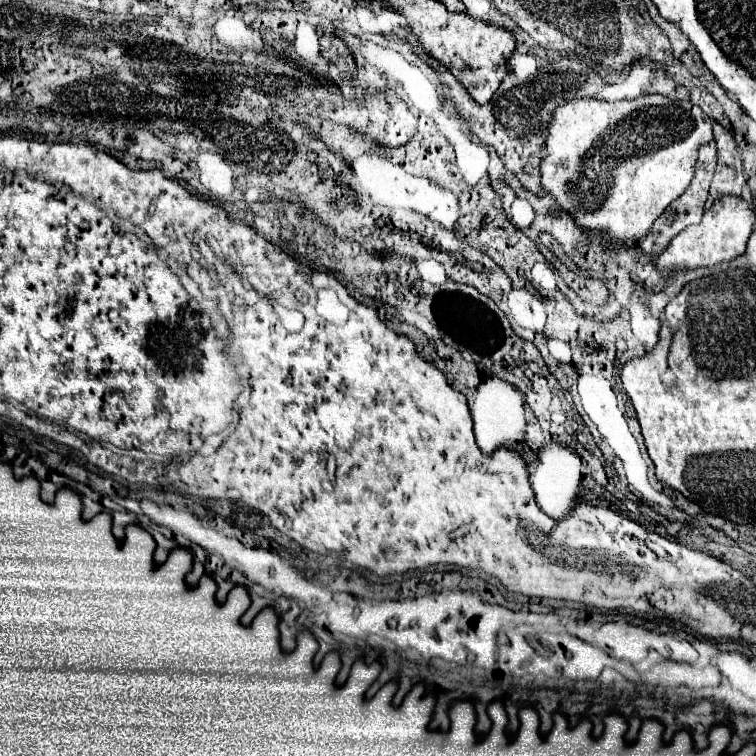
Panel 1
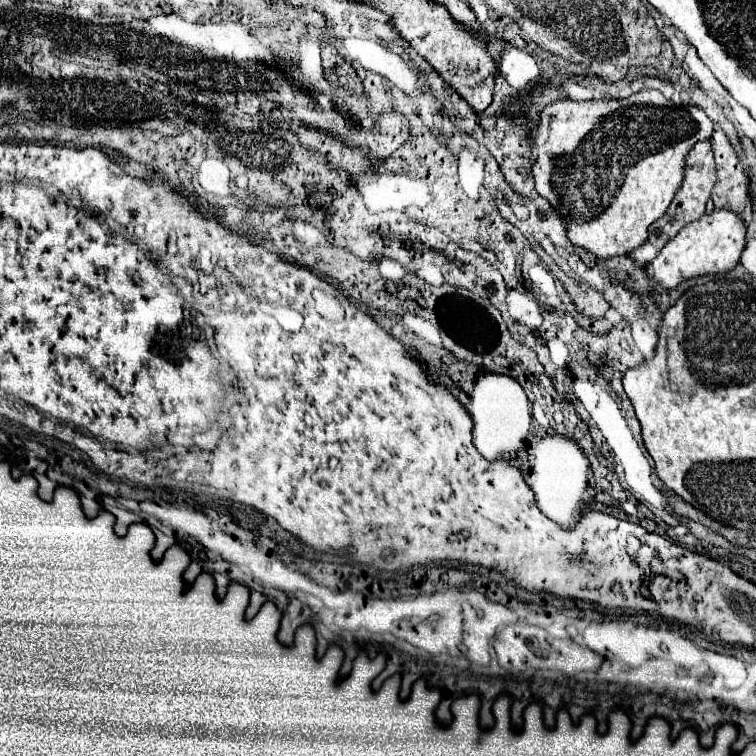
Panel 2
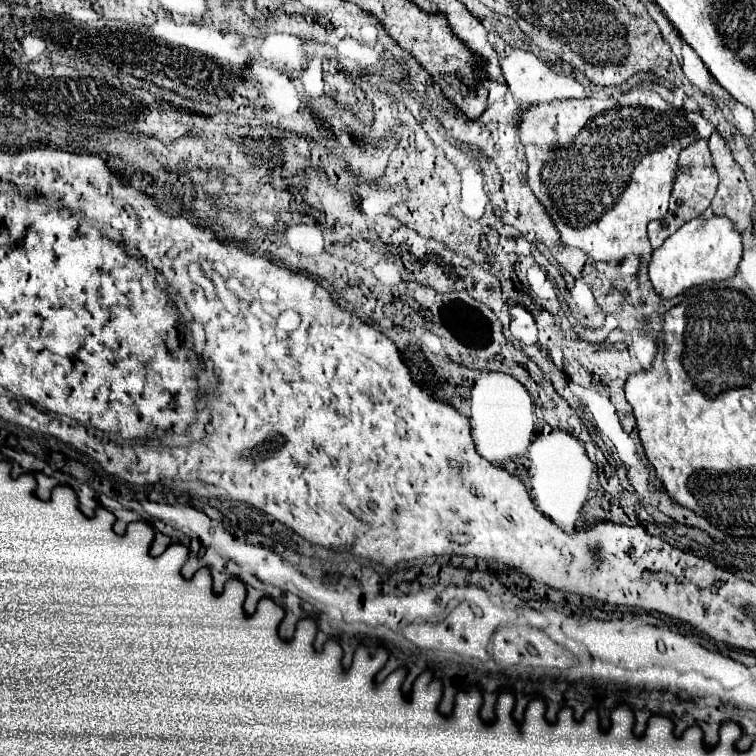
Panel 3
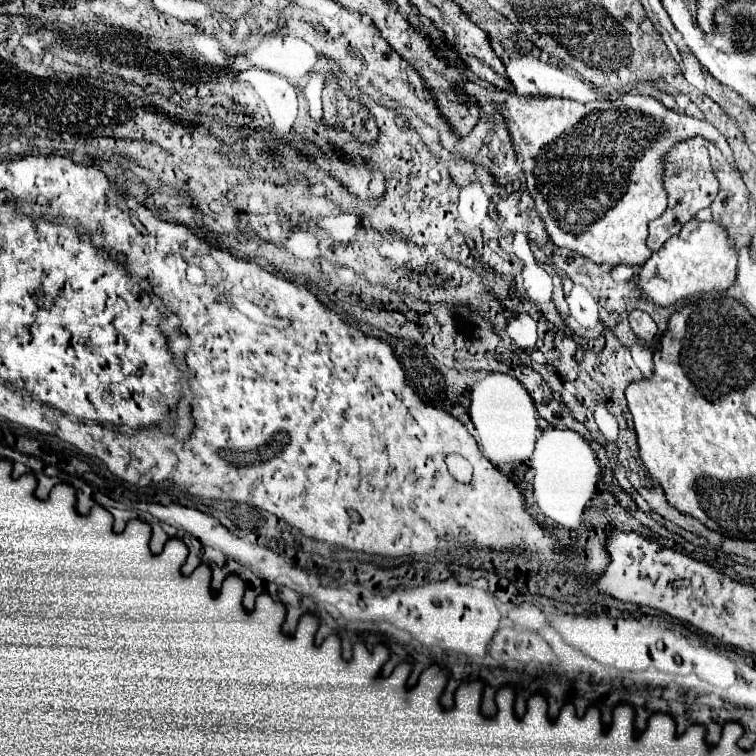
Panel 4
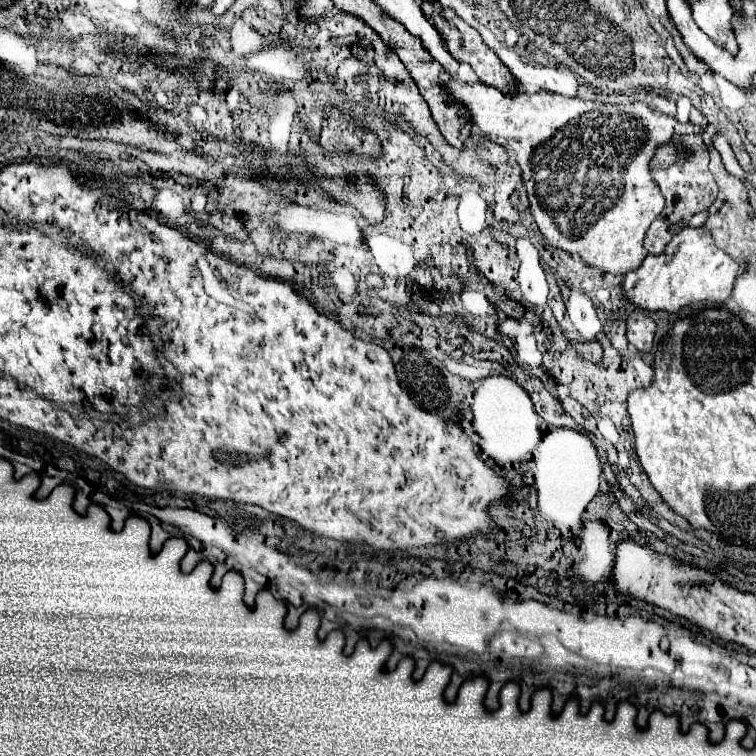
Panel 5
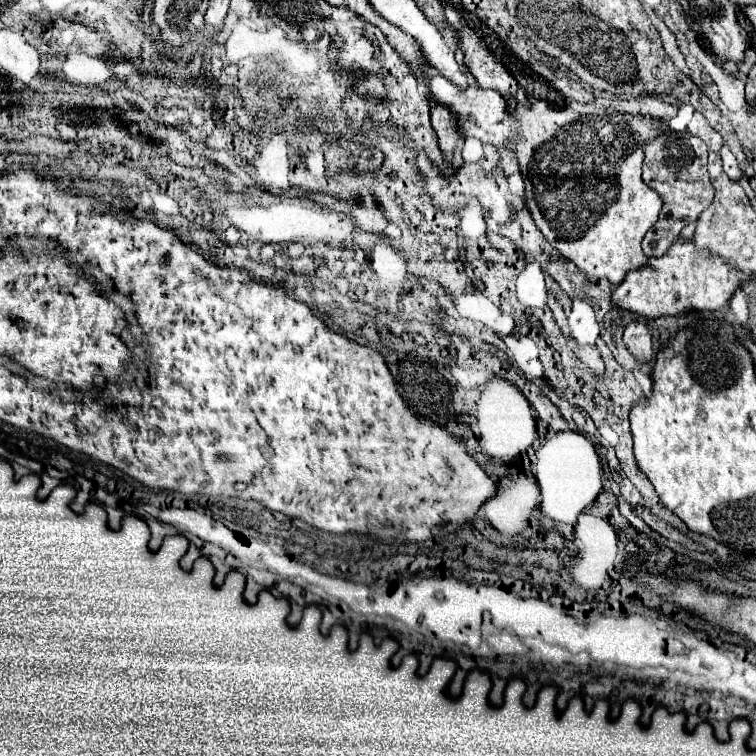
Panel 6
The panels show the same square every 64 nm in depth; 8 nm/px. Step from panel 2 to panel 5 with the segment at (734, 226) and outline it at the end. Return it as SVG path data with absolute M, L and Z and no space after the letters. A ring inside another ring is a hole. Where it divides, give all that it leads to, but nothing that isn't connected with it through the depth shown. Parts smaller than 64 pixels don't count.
M684 228L672 242L666 246L664 254L648 256L638 270L632 270L624 276L624 296L644 312L670 312L678 314L682 308L710 302L722 306L732 294L734 282L740 274L740 266L726 254L716 248L712 236L702 228Z

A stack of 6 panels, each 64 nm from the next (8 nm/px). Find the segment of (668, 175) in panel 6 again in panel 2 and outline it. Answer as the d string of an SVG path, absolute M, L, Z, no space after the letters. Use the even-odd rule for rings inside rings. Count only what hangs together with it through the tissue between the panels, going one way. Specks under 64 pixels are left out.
M698 142L694 144L694 148L688 152L686 156L686 164L690 164L690 174L684 174L684 180L682 180L682 186L680 190L676 192L674 200L670 202L668 206L668 212L656 220L652 226L650 226L650 242L660 250L664 248L664 244L674 238L680 228L684 228L688 222L692 220L698 220L704 210L706 210L706 202L710 200L710 194L712 194L712 188L716 184L716 168L714 168L714 156L712 156L712 148L710 148L710 142Z

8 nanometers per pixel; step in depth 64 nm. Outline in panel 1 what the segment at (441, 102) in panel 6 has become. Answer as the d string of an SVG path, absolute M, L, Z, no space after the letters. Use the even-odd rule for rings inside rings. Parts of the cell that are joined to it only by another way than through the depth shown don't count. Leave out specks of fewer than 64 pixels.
M646 94L646 96L638 96L634 100L620 100L620 102L602 102L602 100L570 100L570 102L564 102L560 104L554 112L552 112L552 122L548 124L548 140L544 144L544 148L548 150L548 156L542 158L542 164L540 164L540 182L542 182L542 190L546 194L552 194L558 202L558 206L568 212L576 224L582 226L584 230L584 236L586 238L598 238L600 240L600 246L604 250L620 250L624 248L624 244L628 242L638 242L638 240L644 240L648 236L648 230L652 226L652 222L670 206L672 200L676 200L684 188L688 188L690 180L692 180L692 168L694 168L694 160L696 160L696 148L700 144L706 144L712 140L712 118L706 116L706 112L692 104L690 100L670 100L666 96L660 96L660 94Z

